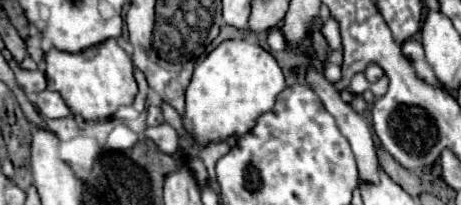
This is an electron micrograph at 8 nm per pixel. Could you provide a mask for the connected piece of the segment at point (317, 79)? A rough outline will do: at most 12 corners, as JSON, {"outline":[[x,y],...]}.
{"outline":[[323,74],[307,82],[351,144],[359,180],[379,182],[379,160],[369,124]]}

